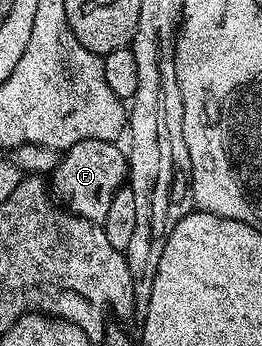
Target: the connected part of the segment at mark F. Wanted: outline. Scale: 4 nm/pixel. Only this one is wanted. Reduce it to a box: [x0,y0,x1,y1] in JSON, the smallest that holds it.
[50,139,129,223]

